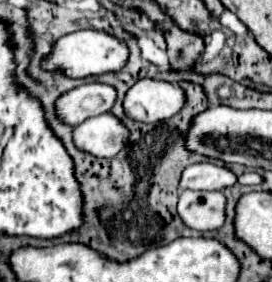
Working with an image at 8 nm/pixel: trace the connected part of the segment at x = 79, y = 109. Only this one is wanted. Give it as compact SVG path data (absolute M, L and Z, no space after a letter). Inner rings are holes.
M107 83L81 85L57 99L57 113L61 121L79 125L89 117L109 113L117 101L117 89Z

